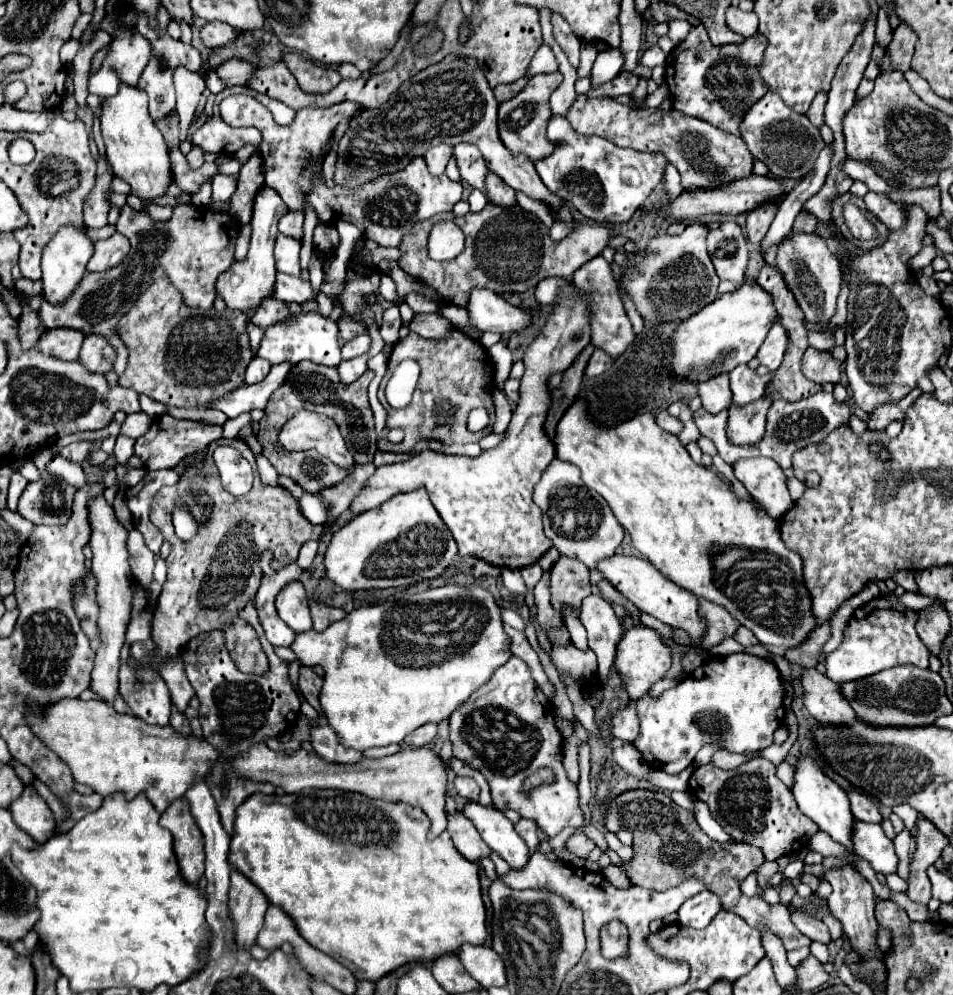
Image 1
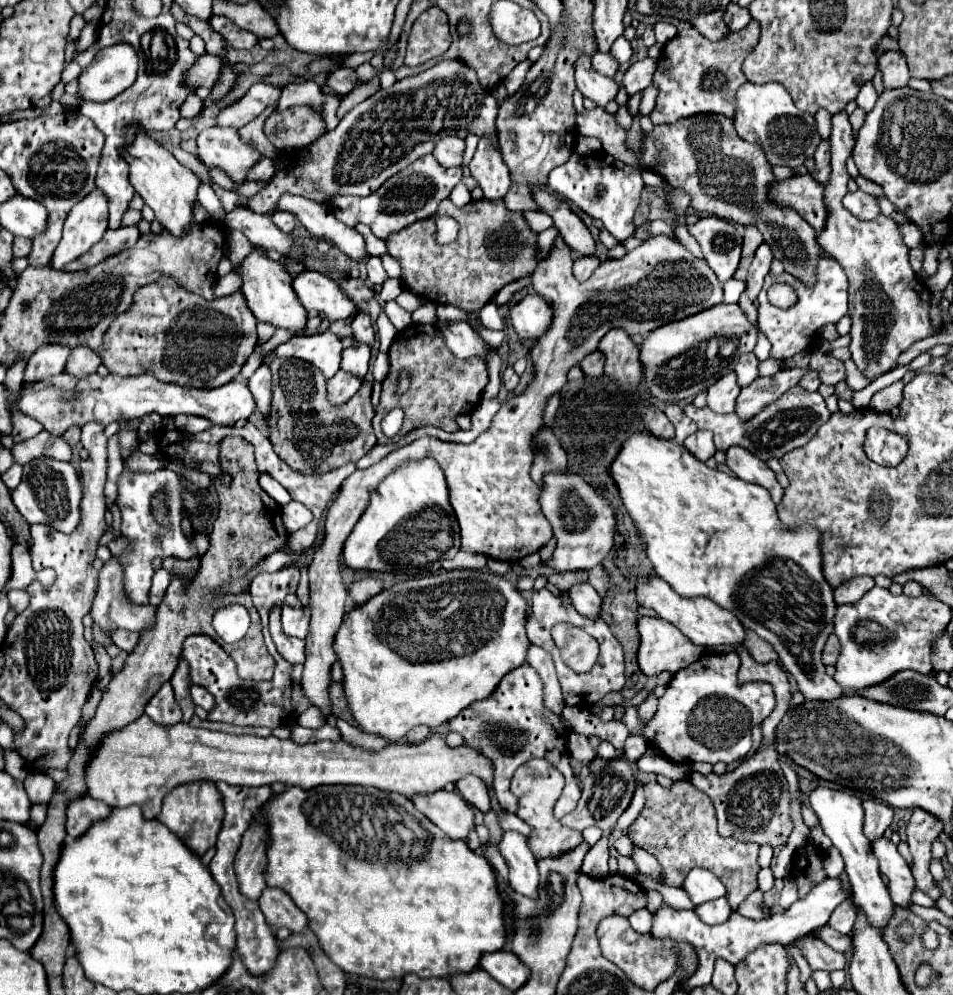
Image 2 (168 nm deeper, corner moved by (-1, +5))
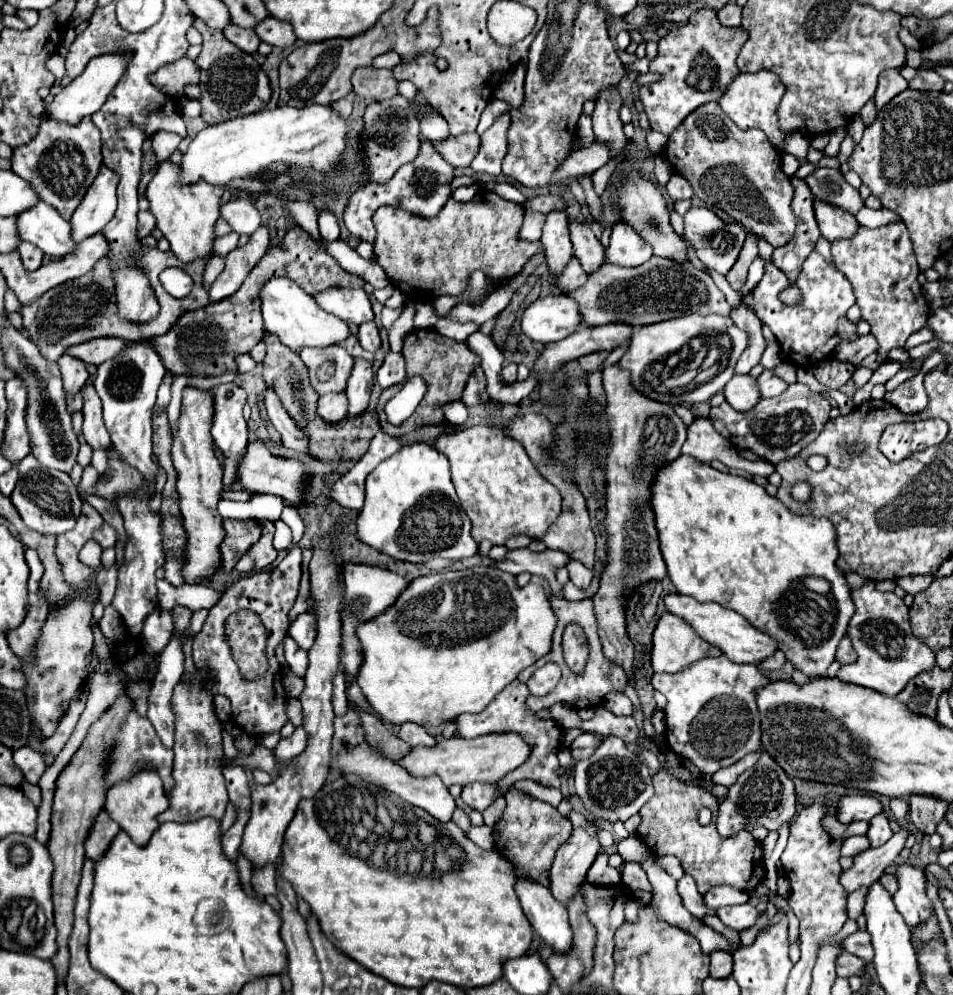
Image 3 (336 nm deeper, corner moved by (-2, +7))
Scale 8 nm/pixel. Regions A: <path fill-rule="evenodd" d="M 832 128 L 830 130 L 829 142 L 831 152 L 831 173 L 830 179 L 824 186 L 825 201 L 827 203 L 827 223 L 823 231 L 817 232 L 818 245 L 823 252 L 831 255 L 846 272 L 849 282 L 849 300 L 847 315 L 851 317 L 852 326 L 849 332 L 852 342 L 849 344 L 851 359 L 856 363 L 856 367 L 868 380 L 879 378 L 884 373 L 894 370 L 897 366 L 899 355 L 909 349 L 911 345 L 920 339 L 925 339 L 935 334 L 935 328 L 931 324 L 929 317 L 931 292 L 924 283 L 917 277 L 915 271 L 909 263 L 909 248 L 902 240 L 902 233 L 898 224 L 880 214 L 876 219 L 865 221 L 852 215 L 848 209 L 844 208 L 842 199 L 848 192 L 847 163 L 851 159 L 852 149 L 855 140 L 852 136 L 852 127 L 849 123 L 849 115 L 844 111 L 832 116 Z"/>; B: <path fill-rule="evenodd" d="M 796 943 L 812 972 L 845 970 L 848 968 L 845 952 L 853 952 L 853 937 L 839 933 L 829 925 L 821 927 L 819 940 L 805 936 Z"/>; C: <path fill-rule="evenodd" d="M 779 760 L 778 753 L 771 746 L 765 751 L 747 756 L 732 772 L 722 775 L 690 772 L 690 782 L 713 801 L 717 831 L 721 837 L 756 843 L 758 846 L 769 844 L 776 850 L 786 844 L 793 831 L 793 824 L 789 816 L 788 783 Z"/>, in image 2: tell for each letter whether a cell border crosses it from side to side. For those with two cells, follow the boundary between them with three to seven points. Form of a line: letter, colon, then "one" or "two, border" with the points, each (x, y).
A: one
B: two, border (819, 940), (822, 940), (831, 948), (844, 953)
C: one

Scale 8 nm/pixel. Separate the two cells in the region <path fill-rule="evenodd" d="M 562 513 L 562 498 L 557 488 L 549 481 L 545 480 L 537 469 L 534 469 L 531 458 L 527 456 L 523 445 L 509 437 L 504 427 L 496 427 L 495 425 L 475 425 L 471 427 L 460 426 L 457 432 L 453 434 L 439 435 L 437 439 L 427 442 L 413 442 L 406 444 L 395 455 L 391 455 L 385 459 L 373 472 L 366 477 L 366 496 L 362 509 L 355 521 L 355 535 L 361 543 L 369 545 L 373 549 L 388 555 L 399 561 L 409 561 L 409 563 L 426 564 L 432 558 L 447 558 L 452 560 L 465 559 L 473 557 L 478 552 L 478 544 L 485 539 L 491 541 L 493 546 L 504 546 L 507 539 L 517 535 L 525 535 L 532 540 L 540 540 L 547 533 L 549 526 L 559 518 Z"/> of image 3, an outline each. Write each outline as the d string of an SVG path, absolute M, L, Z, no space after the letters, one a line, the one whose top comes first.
M460 426L457 432L439 435L430 444L449 460L456 495L470 519L470 533L476 544L486 539L493 546L504 546L507 539L517 535L540 540L562 513L557 488L534 469L523 445L509 437L503 426Z
M427 442L406 444L395 455L385 459L366 477L366 496L355 521L355 535L361 543L399 561L426 564L432 558L452 560L473 557L478 544L471 537L471 522L463 512L456 495L450 472L450 463Z

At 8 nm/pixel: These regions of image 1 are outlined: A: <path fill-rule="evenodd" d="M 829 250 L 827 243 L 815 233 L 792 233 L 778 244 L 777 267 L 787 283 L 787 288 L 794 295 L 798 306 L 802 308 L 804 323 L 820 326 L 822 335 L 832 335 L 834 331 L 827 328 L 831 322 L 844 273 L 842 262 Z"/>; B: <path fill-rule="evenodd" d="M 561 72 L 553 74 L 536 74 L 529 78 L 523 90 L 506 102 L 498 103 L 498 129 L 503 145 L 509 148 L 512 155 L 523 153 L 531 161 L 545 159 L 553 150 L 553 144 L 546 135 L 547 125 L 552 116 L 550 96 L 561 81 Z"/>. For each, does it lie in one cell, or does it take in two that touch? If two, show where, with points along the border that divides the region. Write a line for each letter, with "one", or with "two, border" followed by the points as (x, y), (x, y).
A: one
B: one

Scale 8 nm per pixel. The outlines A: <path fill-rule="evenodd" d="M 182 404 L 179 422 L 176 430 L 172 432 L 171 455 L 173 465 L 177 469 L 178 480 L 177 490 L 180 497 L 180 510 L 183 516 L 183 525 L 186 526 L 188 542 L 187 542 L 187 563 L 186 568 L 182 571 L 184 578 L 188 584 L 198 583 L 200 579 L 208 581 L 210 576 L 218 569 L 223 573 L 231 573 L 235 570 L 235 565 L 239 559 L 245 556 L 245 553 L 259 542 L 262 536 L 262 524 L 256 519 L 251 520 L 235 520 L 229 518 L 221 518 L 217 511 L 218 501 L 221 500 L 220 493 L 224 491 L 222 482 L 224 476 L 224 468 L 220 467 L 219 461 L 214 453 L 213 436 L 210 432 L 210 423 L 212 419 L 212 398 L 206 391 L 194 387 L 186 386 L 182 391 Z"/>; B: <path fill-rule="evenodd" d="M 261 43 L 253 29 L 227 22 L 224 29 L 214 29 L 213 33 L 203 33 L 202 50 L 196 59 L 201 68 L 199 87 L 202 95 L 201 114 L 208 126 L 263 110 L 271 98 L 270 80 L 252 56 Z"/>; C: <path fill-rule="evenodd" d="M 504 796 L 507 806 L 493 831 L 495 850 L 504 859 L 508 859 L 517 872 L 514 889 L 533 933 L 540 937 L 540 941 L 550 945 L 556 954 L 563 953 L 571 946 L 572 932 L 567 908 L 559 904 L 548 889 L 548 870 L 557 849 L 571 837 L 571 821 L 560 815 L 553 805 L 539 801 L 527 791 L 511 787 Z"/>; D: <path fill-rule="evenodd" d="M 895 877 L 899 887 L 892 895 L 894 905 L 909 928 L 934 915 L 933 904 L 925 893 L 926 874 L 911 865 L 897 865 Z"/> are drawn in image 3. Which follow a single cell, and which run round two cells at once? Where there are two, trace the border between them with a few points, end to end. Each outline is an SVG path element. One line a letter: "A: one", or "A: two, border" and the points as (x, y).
A: two, border (222, 518), (223, 537), (219, 543), (218, 568)
B: two, border (222, 30), (221, 32), (233, 44), (251, 54)
C: two, border (517, 873), (525, 873), (547, 886)
D: one

